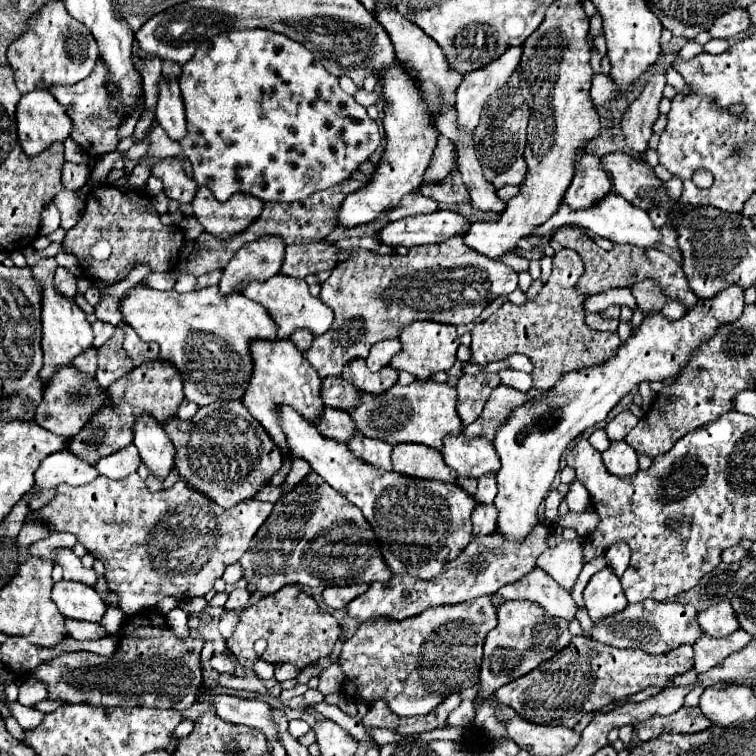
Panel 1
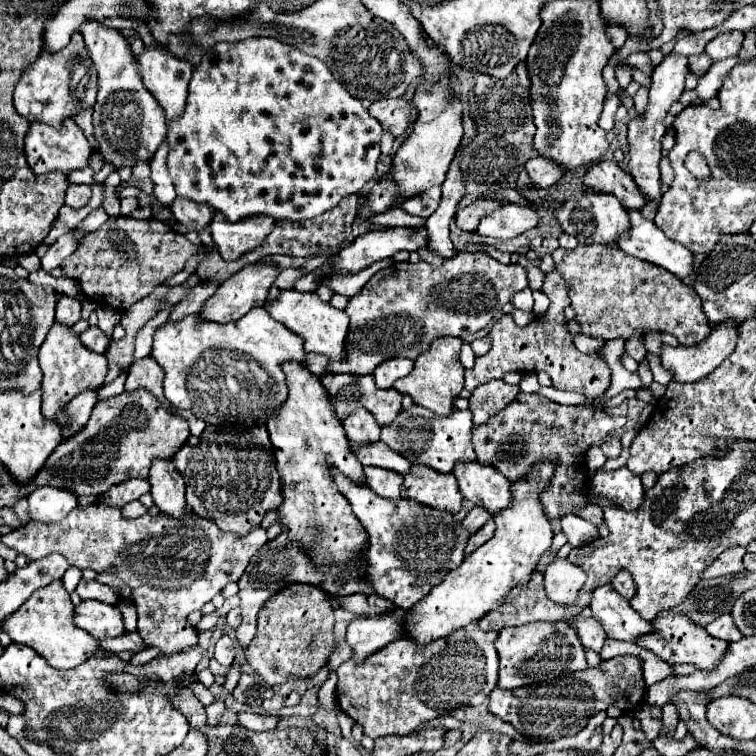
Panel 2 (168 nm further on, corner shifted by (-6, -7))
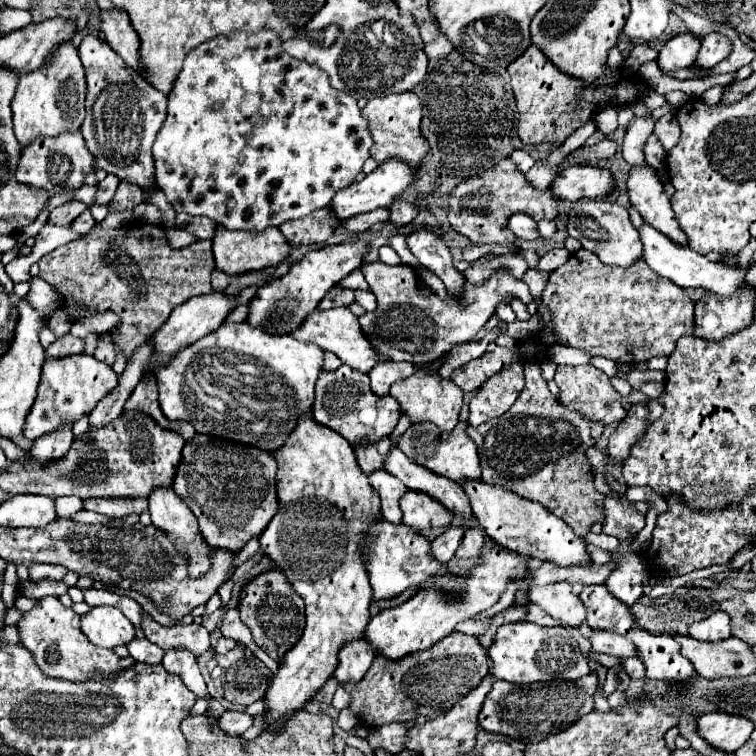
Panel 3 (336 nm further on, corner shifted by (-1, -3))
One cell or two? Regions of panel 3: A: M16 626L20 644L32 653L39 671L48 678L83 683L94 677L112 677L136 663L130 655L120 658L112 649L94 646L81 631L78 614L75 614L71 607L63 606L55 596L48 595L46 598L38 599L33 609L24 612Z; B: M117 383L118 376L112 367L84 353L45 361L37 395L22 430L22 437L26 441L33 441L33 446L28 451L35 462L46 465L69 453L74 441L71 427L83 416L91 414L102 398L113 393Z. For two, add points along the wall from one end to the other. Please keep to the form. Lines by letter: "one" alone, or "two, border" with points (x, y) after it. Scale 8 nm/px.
A: one
B: two, border (70, 428), (59, 428), (33, 441)

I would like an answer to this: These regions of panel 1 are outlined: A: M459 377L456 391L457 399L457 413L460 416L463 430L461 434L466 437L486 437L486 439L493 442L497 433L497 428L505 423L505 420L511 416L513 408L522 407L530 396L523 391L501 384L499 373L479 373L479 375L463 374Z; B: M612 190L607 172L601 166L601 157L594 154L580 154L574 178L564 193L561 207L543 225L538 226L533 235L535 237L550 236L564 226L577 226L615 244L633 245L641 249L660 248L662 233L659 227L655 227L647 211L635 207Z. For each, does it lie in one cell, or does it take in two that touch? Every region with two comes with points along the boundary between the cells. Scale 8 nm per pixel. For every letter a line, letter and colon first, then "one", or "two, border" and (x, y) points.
A: two, border (500, 384), (489, 394), (480, 414), (463, 426)
B: two, border (611, 192), (592, 206), (582, 209), (574, 210), (566, 205), (561, 206)

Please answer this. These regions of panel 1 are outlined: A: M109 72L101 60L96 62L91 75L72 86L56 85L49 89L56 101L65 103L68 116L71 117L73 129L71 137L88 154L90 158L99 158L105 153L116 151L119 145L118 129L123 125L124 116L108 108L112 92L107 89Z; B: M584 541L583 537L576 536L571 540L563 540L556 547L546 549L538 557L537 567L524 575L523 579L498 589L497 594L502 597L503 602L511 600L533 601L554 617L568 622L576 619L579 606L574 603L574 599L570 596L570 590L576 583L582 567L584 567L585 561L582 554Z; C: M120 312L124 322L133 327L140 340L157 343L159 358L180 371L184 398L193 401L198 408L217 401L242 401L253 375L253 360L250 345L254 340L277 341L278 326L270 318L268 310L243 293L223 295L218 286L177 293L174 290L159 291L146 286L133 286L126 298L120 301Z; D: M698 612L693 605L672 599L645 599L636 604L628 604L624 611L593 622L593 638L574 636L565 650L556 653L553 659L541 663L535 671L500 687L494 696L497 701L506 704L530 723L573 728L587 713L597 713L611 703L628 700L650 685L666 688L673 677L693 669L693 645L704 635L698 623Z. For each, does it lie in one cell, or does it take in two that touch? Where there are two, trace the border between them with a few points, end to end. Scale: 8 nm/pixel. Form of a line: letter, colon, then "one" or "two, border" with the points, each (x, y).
A: one
B: two, border (537, 567), (539, 566), (562, 587), (569, 590)
C: one
D: two, border (592, 638), (612, 646), (640, 648), (648, 653), (666, 652), (681, 644), (692, 646)

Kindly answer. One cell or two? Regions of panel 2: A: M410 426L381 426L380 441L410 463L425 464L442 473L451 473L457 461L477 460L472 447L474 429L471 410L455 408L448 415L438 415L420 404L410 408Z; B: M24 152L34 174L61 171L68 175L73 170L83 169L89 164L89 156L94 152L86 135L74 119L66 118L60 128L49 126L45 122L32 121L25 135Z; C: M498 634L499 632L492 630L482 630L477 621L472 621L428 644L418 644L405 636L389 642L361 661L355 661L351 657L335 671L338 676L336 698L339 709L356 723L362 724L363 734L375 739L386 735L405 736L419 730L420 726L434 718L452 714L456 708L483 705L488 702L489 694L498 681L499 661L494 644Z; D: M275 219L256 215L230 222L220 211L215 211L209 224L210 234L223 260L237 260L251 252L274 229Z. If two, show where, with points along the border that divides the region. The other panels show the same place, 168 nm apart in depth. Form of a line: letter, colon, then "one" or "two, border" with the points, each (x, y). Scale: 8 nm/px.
A: one
B: one
C: one
D: one

